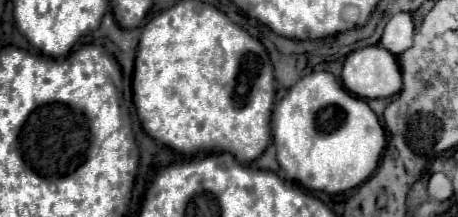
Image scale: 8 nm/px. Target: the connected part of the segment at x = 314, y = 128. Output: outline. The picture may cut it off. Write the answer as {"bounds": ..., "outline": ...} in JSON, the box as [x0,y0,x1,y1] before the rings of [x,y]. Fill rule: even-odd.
{"bounds":[272,71,386,195],"outline":[[[314,71],[290,87],[272,111],[272,135],[286,179],[330,195],[362,185],[378,167],[386,147],[386,131],[376,113],[364,99],[344,91],[328,71]]]}

